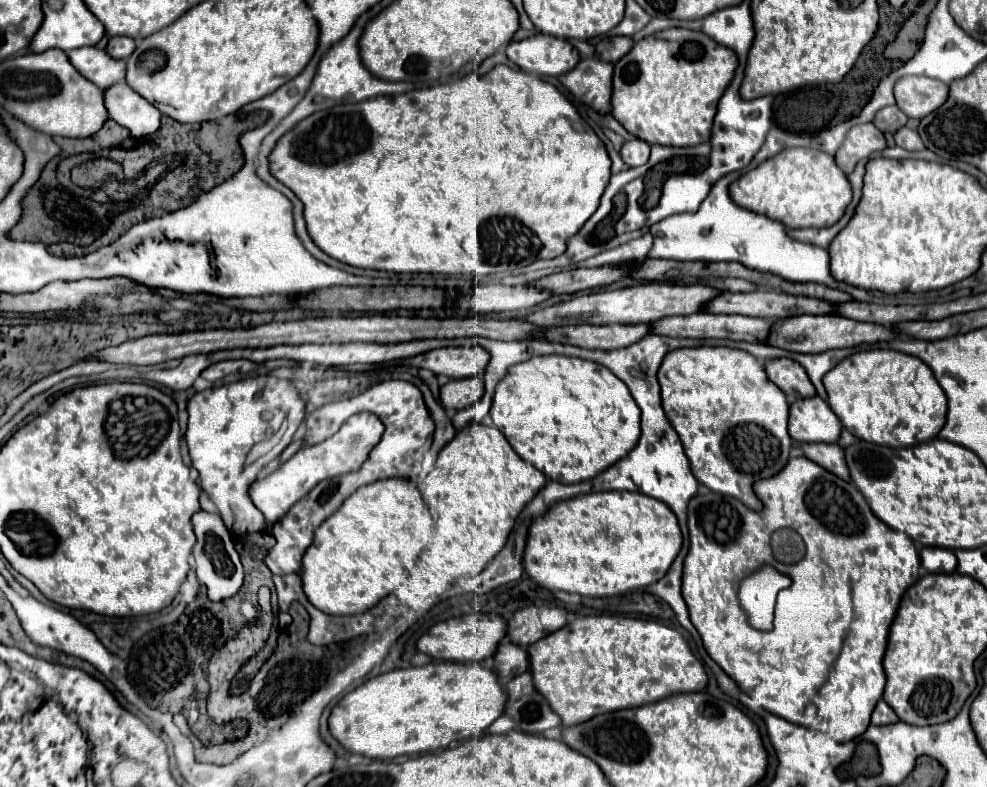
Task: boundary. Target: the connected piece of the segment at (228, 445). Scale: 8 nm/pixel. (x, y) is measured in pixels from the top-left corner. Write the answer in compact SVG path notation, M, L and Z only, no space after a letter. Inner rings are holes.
M274 375L244 379L222 387L210 387L196 393L188 401L188 415L190 419L186 443L192 465L200 473L200 487L218 507L218 513L224 519L226 527L234 535L264 531L264 515L250 499L250 485L256 481L260 465L252 465L252 469L246 469L244 463L250 449L256 443L270 439L280 429L284 419L288 421L288 429L272 455L276 457L290 443L290 437L304 421L304 401L300 399L298 389L292 385L290 379L278 379Z

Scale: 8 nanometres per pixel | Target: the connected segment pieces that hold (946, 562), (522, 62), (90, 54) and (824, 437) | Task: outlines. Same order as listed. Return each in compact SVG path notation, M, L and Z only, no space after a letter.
M924 547L920 551L920 561L928 573L952 573L956 569L954 551L944 547Z
M536 33L522 41L508 43L506 55L522 71L554 77L568 73L580 61L580 55L570 41L550 37L544 33Z
M80 47L74 49L70 55L70 63L92 83L100 89L106 89L114 83L124 81L126 75L126 61L112 59L104 49L98 47Z
M818 395L790 405L790 437L802 443L836 443L842 431L840 419Z

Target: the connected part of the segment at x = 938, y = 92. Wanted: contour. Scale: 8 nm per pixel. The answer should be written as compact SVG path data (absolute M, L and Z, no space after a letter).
M902 77L894 85L894 97L908 117L922 119L944 105L948 99L948 85L930 77Z

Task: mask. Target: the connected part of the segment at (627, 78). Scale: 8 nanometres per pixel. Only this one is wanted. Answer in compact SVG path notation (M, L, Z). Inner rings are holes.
M666 29L666 39L648 35L638 41L624 59L614 65L612 75L612 117L624 125L624 129L650 143L650 145L672 145L672 147L688 147L706 143L710 139L712 117L716 113L718 99L734 77L734 69L738 65L736 53L728 47L718 45L714 39L700 31L690 29Z

